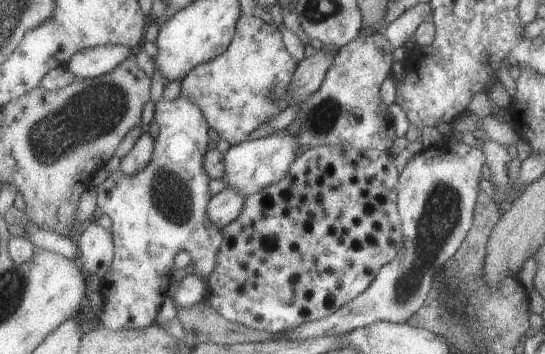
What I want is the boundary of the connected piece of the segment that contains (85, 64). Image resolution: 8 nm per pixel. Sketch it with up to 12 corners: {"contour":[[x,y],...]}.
{"contour":[[126,46],[86,48],[62,67],[75,79],[110,72],[132,50]]}

